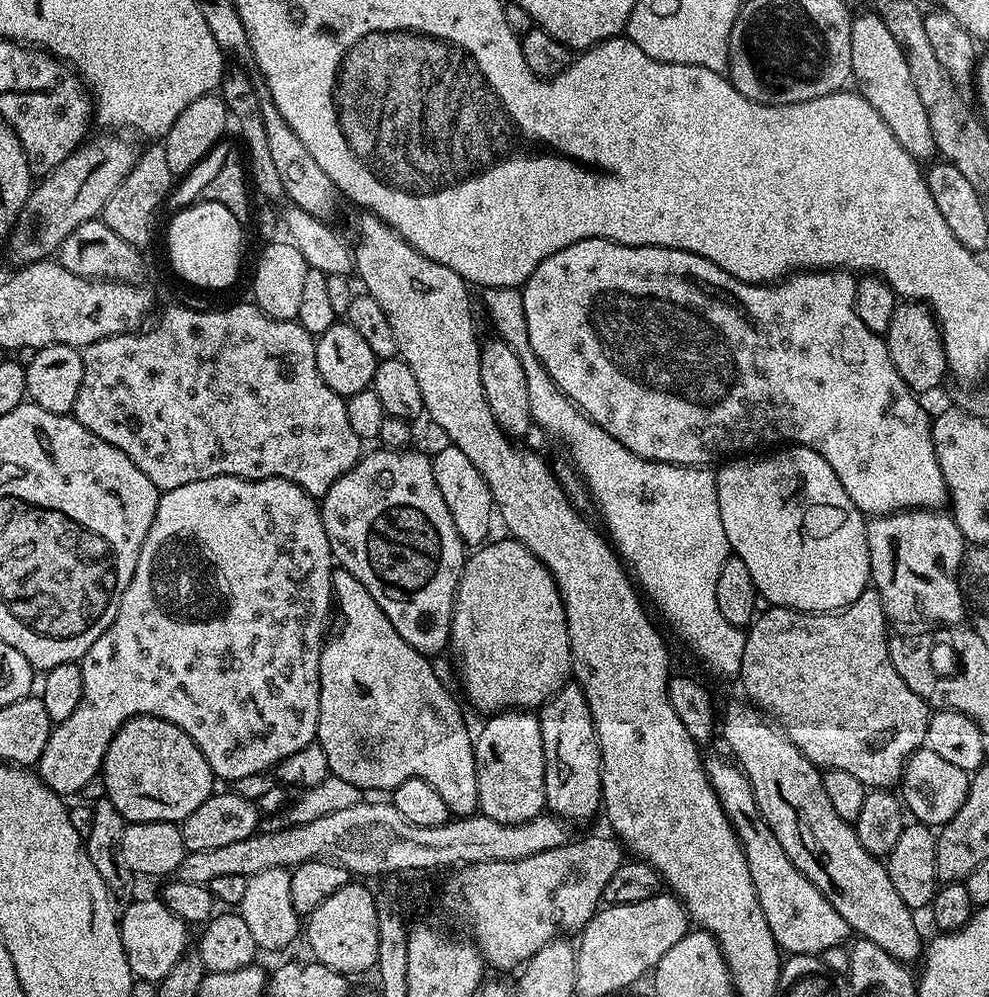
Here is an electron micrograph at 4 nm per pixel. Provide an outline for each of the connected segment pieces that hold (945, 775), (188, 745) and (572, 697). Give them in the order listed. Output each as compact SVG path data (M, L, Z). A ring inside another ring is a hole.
M927 746L920 748L909 756L904 774L898 785L899 795L906 809L907 815L917 824L929 826L943 826L962 810L962 802L966 802L968 793L969 773L958 770L951 762L946 762L934 750Z
M153 716L130 718L114 734L104 755L103 780L103 795L116 807L118 814L124 816L125 821L134 824L159 820L182 822L190 814L194 814L194 810L198 810L198 806L202 806L202 802L206 802L206 798L214 792L214 777L210 766L202 750L198 750L198 746L190 738L190 734L162 718Z
M569 682L550 697L538 712L542 750L546 762L544 802L551 815L565 822L588 820L602 808L600 743L594 730L590 706L580 685Z

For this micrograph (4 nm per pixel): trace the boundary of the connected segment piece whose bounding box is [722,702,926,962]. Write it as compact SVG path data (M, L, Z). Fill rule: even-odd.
M751 703L728 704L722 708L722 732L724 728L724 740L728 748L733 752L735 763L738 765L744 777L750 782L754 790L754 798L758 802L758 810L762 810L762 818L774 830L774 838L782 842L782 850L786 850L786 858L818 886L818 890L828 899L830 906L842 914L842 918L848 923L849 929L857 937L874 942L882 946L886 954L893 956L895 960L909 962L919 961L926 948L926 940L920 937L920 928L916 925L913 909L902 902L898 890L894 890L894 882L890 882L890 874L885 861L878 856L872 856L866 846L858 838L855 827L849 821L838 818L838 813L830 803L826 795L826 786L822 786L822 772L816 765L790 742L784 729L777 726L771 719L766 718L761 709Z

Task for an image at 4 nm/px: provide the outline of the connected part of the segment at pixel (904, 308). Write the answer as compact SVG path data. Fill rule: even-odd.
M919 300L897 303L894 318L890 318L886 343L890 350L890 362L894 362L894 370L902 374L902 382L906 382L906 386L910 386L913 392L932 392L943 382L944 376L949 375L940 325L927 304L921 304Z

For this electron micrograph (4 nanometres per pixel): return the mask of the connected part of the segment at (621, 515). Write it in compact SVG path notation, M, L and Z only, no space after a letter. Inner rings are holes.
M485 288L482 296L484 308L488 311L488 320L496 327L495 335L512 347L514 354L518 354L518 362L522 362L522 370L526 370L526 390L530 394L533 425L537 429L541 428L546 435L561 440L565 450L572 455L570 463L588 485L594 504L600 507L600 514L608 526L607 535L630 567L643 593L646 596L648 594L647 599L656 603L657 610L676 627L677 634L688 643L689 650L710 671L717 672L720 676L739 677L746 632L722 618L722 610L718 610L716 597L718 572L722 570L722 562L728 560L730 549L726 530L722 530L722 514L718 514L715 471L708 466L685 466L647 460L618 442L618 438L610 438L610 434L606 434L602 426L595 424L581 412L574 401L562 394L554 378L546 374L546 366L538 362L538 354L534 354L530 346L530 334L526 330L523 291L520 288Z

